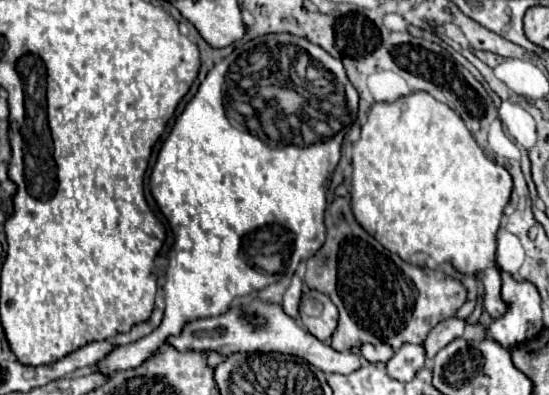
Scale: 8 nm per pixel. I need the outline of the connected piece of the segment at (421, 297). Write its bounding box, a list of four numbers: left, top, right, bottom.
[305,196,467,350]

